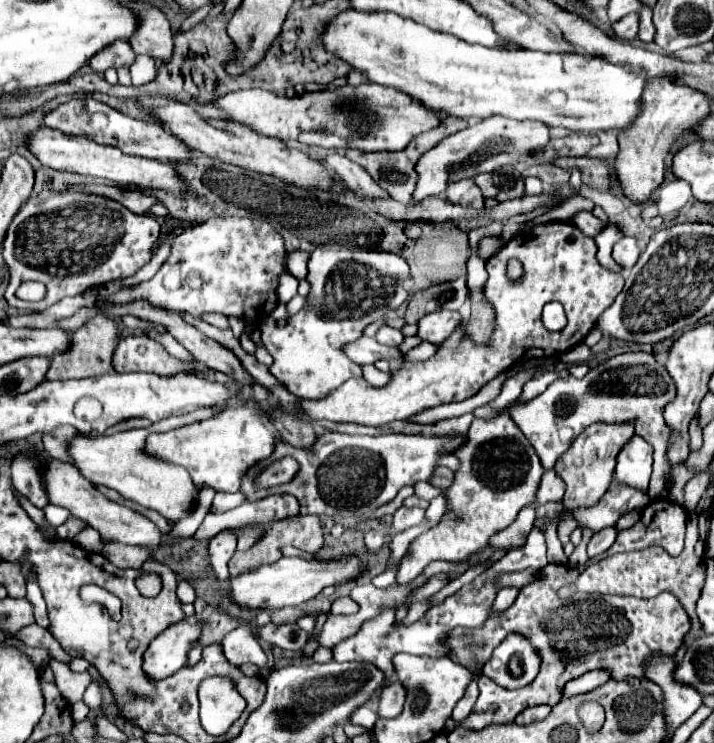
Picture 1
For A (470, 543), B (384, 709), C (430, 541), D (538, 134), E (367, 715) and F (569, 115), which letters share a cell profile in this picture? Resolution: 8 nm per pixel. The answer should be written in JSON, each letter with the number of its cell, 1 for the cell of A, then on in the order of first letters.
{"A":1,"B":2,"C":1,"D":3,"E":4,"F":5}

